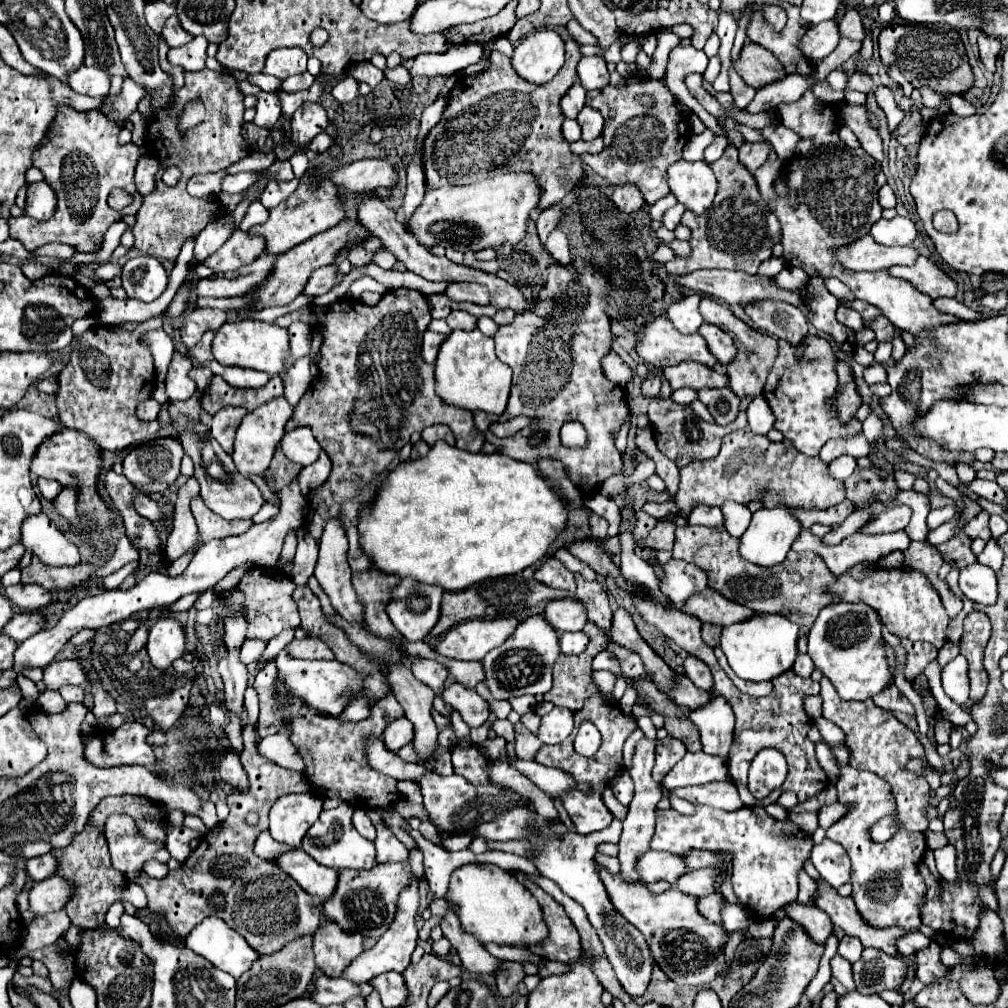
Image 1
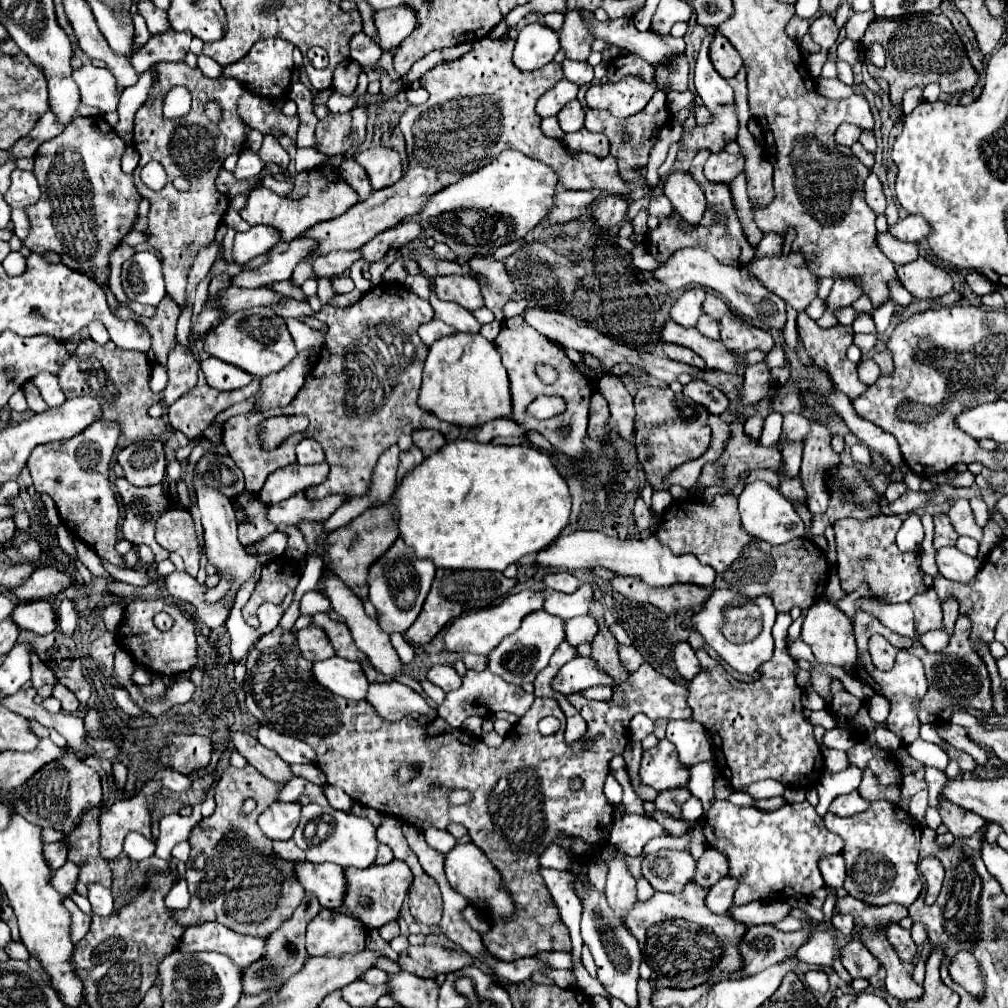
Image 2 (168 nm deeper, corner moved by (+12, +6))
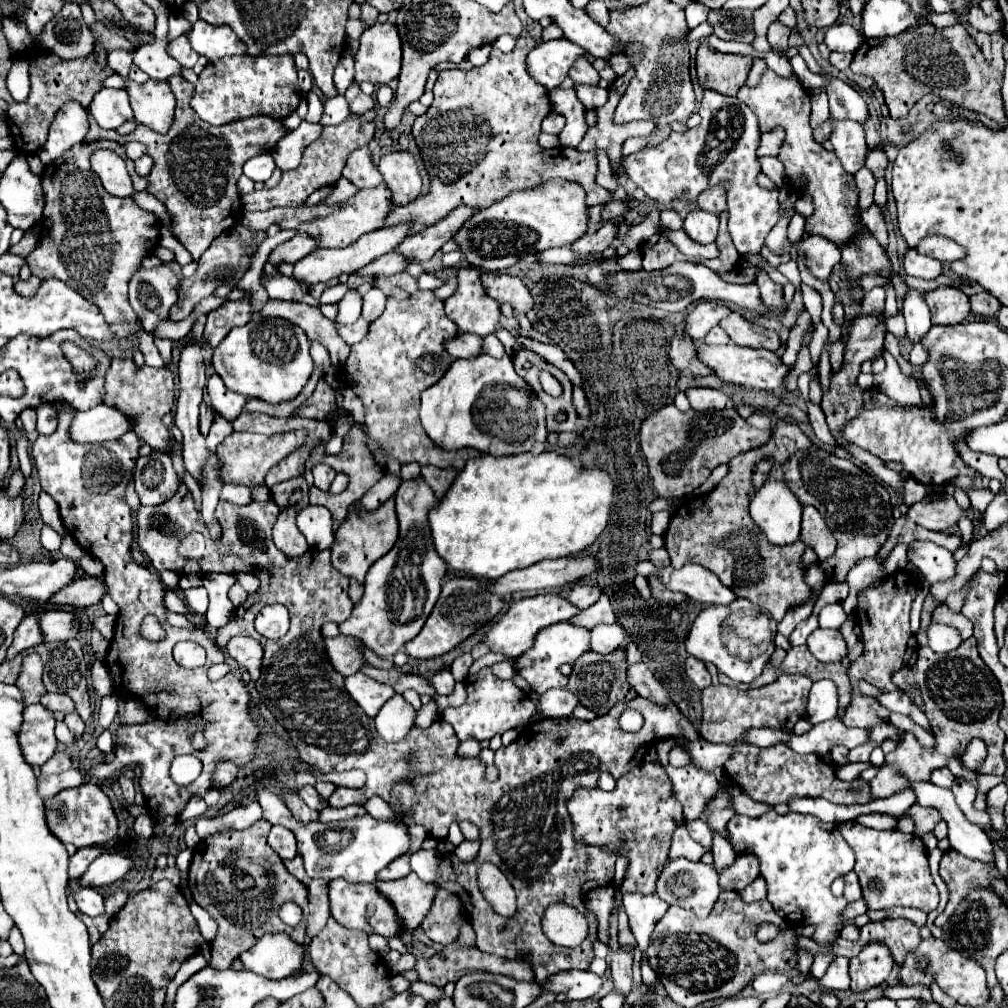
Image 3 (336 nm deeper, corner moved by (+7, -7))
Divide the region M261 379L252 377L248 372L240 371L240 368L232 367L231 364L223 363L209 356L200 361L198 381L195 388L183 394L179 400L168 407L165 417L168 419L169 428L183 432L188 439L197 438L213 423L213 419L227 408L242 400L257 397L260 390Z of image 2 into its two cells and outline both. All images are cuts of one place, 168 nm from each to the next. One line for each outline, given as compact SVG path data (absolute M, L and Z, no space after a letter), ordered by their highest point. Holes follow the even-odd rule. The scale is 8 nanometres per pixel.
M211 356L200 361L200 370L203 371L209 386L220 391L240 389L253 381L248 372L240 371L240 368L232 367L231 364Z
M198 371L198 381L195 388L189 390L189 392L183 394L179 400L175 401L172 406L168 407L168 412L165 417L168 419L169 428L176 429L179 432L183 432L188 439L197 438L199 434L203 433L205 428L208 428L213 423L213 419L227 408L233 406L235 403L239 403L242 400L252 399L257 397L260 390L261 379L259 377L253 377L253 381L243 388L220 391L212 386L209 386L207 379L203 371Z

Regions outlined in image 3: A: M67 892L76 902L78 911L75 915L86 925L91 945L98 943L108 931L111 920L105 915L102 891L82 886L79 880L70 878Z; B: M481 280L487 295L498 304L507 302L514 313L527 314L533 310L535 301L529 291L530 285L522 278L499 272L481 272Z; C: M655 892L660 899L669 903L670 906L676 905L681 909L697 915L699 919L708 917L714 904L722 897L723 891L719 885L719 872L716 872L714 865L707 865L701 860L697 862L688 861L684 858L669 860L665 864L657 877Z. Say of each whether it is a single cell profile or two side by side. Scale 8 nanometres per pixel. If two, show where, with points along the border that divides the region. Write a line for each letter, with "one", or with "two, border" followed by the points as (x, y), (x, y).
A: two, border (78, 911), (80, 910), (89, 916), (104, 914)
B: one
C: one

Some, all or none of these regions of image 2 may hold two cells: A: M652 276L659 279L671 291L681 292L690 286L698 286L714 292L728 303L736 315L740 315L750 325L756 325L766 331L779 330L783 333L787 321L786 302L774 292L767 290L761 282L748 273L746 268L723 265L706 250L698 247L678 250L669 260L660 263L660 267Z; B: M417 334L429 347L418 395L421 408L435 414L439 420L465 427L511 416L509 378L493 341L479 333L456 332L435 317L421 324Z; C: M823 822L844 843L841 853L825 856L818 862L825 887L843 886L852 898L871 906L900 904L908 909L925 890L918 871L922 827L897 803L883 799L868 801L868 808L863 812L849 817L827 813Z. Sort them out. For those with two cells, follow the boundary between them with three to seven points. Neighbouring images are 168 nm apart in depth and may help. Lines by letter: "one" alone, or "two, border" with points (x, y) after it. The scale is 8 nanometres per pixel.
A: one
B: two, border (456, 332), (440, 336), (430, 347)
C: two, border (840, 853), (845, 865), (843, 885)

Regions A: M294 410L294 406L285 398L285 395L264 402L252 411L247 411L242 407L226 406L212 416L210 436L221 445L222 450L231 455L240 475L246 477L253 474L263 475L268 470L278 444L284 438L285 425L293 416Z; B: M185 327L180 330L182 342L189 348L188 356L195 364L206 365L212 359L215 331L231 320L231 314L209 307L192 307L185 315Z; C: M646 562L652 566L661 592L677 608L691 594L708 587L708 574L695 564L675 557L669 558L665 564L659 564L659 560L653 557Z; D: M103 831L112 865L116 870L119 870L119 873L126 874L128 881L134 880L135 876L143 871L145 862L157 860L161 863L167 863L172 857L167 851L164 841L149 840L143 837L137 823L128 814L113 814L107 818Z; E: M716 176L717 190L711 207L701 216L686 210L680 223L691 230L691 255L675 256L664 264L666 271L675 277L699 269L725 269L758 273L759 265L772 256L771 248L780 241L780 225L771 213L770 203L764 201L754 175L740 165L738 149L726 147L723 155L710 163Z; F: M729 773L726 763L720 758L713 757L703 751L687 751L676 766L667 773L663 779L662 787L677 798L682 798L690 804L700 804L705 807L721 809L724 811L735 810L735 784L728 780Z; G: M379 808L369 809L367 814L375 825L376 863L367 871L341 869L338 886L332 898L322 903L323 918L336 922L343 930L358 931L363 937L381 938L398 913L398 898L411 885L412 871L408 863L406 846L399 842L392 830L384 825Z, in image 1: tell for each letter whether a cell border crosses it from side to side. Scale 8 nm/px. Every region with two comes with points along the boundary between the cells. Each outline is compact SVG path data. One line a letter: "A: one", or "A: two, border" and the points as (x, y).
A: two, border (248, 411), (236, 429), (231, 455)
B: two, border (214, 331), (208, 329), (198, 339), (196, 344), (189, 349)
C: one
D: one
E: one
F: two, border (727, 780), (714, 780), (704, 784), (678, 786), (669, 790)
G: two, border (407, 862), (391, 862), (376, 863)

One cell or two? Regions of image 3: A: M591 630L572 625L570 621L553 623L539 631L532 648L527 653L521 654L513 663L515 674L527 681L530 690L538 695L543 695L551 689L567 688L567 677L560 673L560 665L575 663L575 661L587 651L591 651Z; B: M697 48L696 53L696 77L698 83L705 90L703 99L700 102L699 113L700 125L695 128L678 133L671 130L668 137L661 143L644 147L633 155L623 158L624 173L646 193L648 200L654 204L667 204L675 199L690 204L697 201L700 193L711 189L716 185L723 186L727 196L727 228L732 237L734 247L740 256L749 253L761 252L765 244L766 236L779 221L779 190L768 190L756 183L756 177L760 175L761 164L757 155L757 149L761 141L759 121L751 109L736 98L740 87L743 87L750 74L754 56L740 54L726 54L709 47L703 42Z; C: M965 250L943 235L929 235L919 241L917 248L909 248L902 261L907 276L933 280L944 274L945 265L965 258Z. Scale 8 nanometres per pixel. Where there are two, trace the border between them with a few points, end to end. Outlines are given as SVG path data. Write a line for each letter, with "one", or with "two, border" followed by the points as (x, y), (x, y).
A: one
B: two, border (705, 90), (715, 90), (721, 94), (734, 96)
C: two, border (916, 248), (921, 254), (940, 260), (944, 265)

